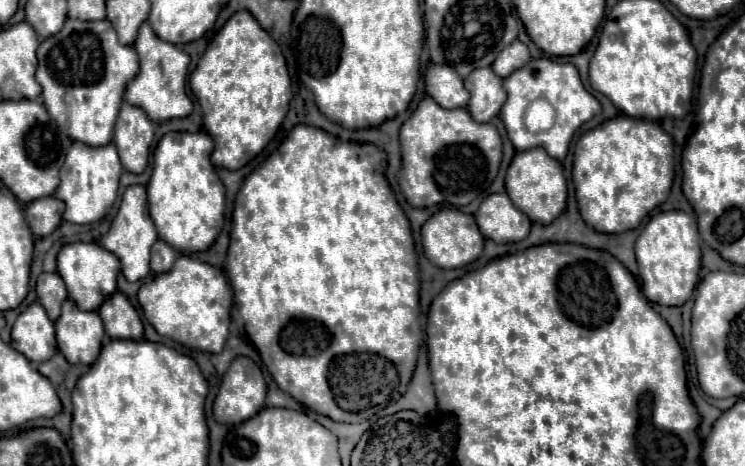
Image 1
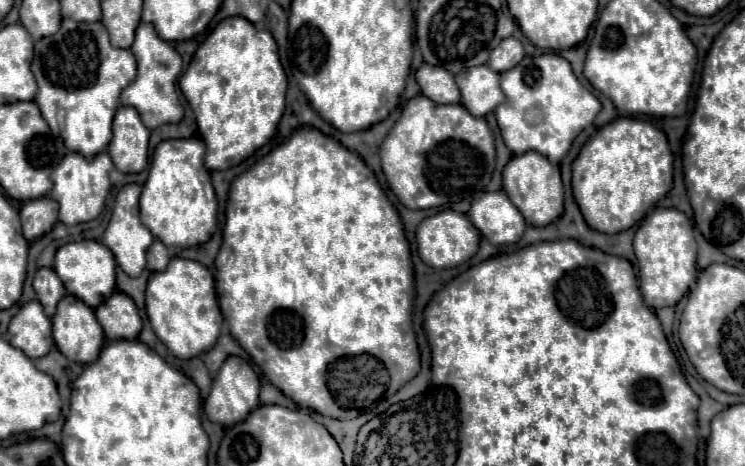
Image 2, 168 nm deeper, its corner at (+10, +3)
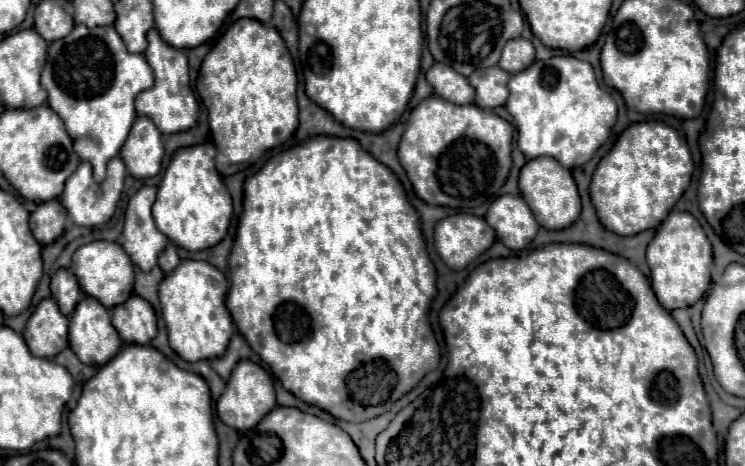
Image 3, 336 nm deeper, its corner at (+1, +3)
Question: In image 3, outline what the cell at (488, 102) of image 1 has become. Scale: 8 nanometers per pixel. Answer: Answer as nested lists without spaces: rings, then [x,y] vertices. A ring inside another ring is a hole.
[[[482,68],[482,72],[472,72],[468,80],[476,88],[476,104],[480,108],[492,110],[506,104],[510,74],[502,72],[502,68]]]

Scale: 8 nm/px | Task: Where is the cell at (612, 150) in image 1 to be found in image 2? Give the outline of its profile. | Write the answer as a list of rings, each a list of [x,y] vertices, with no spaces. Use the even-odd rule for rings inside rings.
[[[615,118],[613,122],[601,126],[579,150],[577,158],[571,164],[573,172],[573,196],[585,218],[585,222],[603,234],[617,234],[631,228],[635,222],[643,220],[645,212],[657,204],[669,190],[673,180],[673,154],[665,132],[653,124],[637,118]]]

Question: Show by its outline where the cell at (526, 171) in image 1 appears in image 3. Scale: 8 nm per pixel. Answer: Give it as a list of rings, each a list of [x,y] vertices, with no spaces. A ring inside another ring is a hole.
[[[550,156],[530,160],[522,168],[518,184],[520,184],[522,198],[526,200],[526,204],[530,204],[530,210],[534,212],[534,218],[538,220],[538,224],[542,228],[562,230],[562,228],[572,226],[576,222],[576,218],[580,216],[582,204],[580,204],[576,182],[572,178],[572,172],[568,168],[564,168],[562,164],[558,164],[558,160],[554,160]]]

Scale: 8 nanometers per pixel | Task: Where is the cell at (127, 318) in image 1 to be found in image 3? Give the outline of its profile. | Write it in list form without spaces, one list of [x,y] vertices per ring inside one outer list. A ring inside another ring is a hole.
[[[136,294],[118,308],[112,308],[112,324],[128,344],[148,344],[158,334],[154,308]]]

